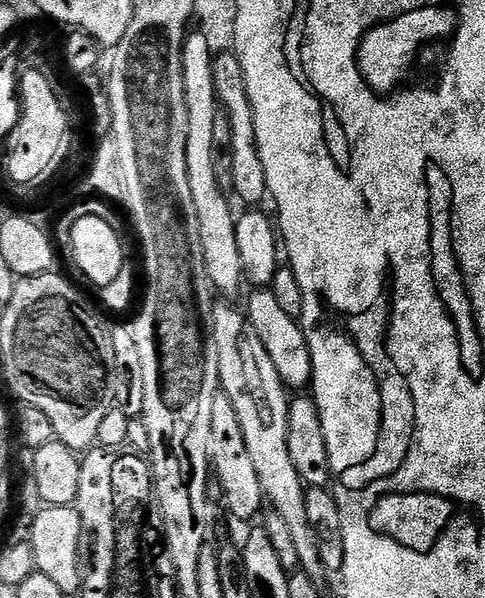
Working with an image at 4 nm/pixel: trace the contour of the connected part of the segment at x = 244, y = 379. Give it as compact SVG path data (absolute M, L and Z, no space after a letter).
M214 303L213 333L215 346L219 350L220 391L225 392L227 398L231 398L231 406L235 406L235 414L239 417L239 423L243 429L243 438L247 442L247 451L251 453L251 458L255 461L255 471L259 474L259 486L263 486L263 494L268 505L286 519L287 526L291 529L295 551L299 554L301 563L300 571L306 572L315 581L324 581L323 578L326 579L327 573L319 558L319 546L315 543L315 530L311 530L307 522L307 498L305 497L307 486L299 478L291 462L291 453L287 451L287 414L290 397L287 395L284 382L279 378L279 370L275 370L271 357L267 355L267 349L264 348L263 342L259 342L259 334L253 329L248 315L242 309L240 312L239 309L232 308L229 304Z

